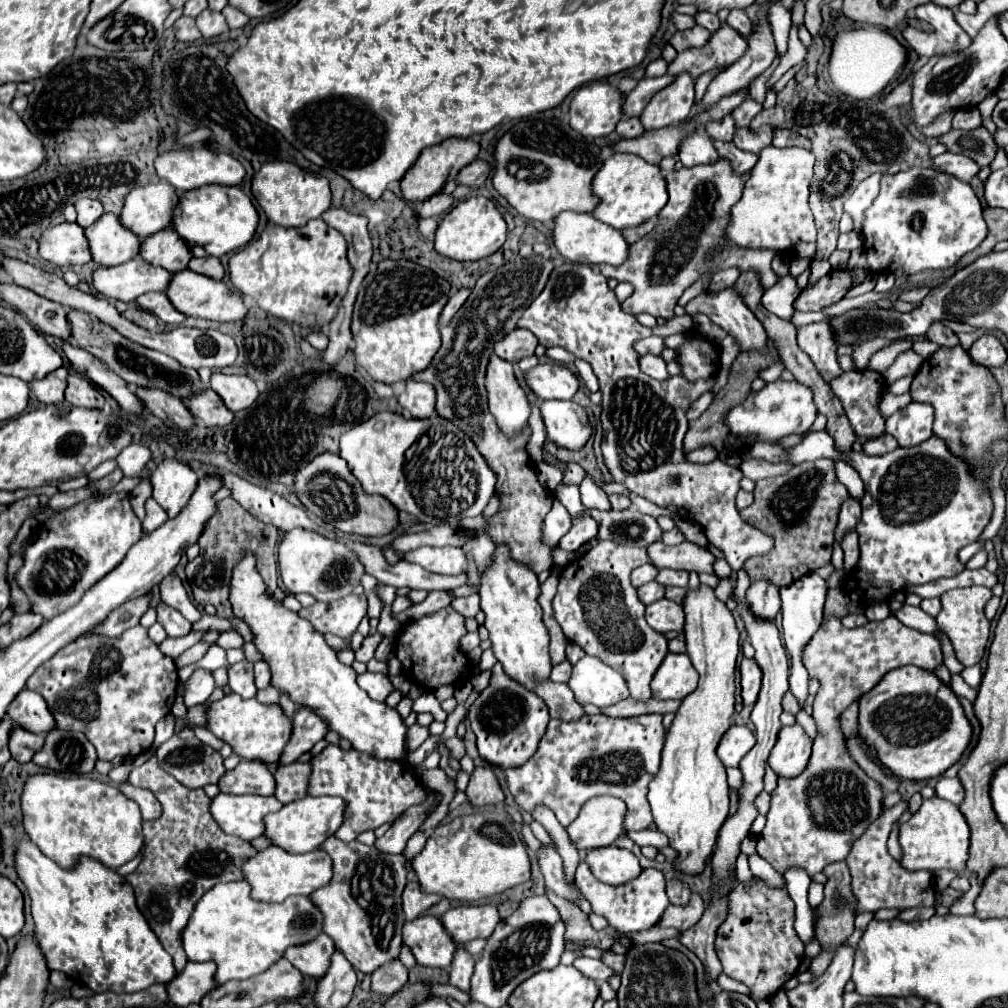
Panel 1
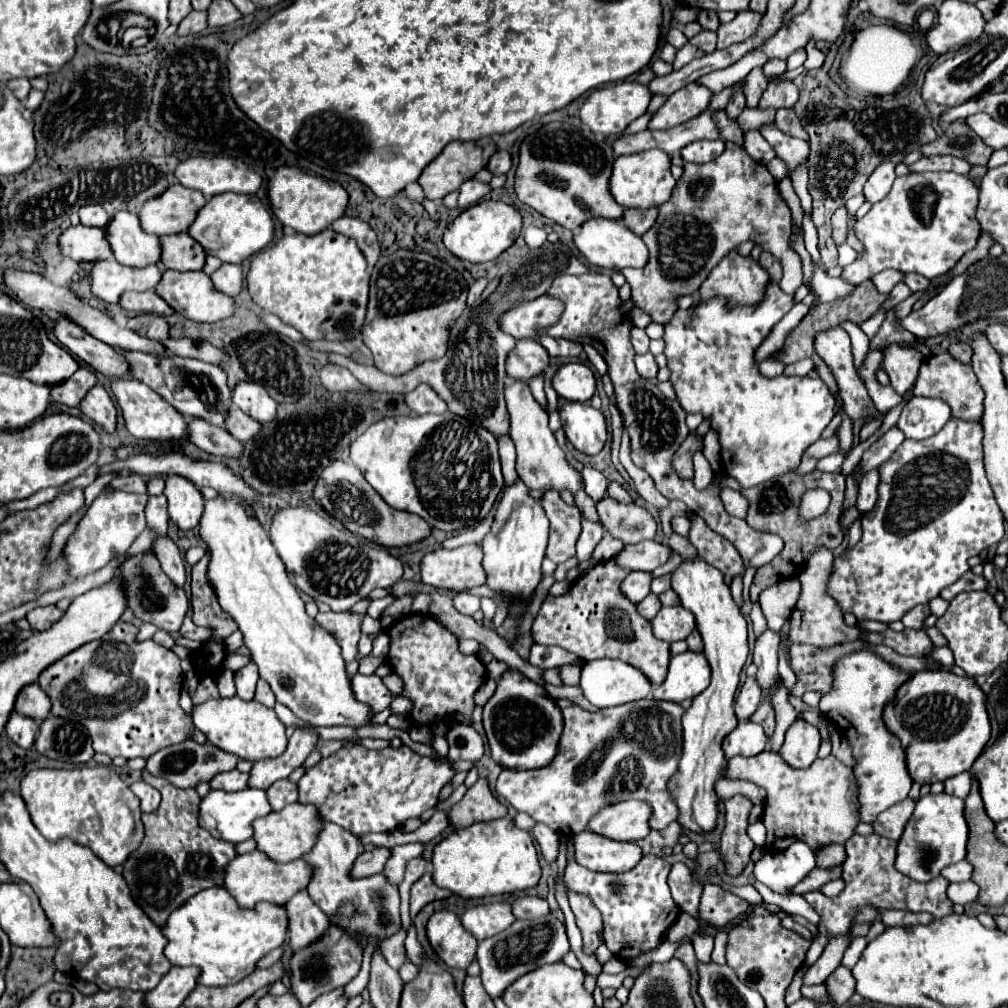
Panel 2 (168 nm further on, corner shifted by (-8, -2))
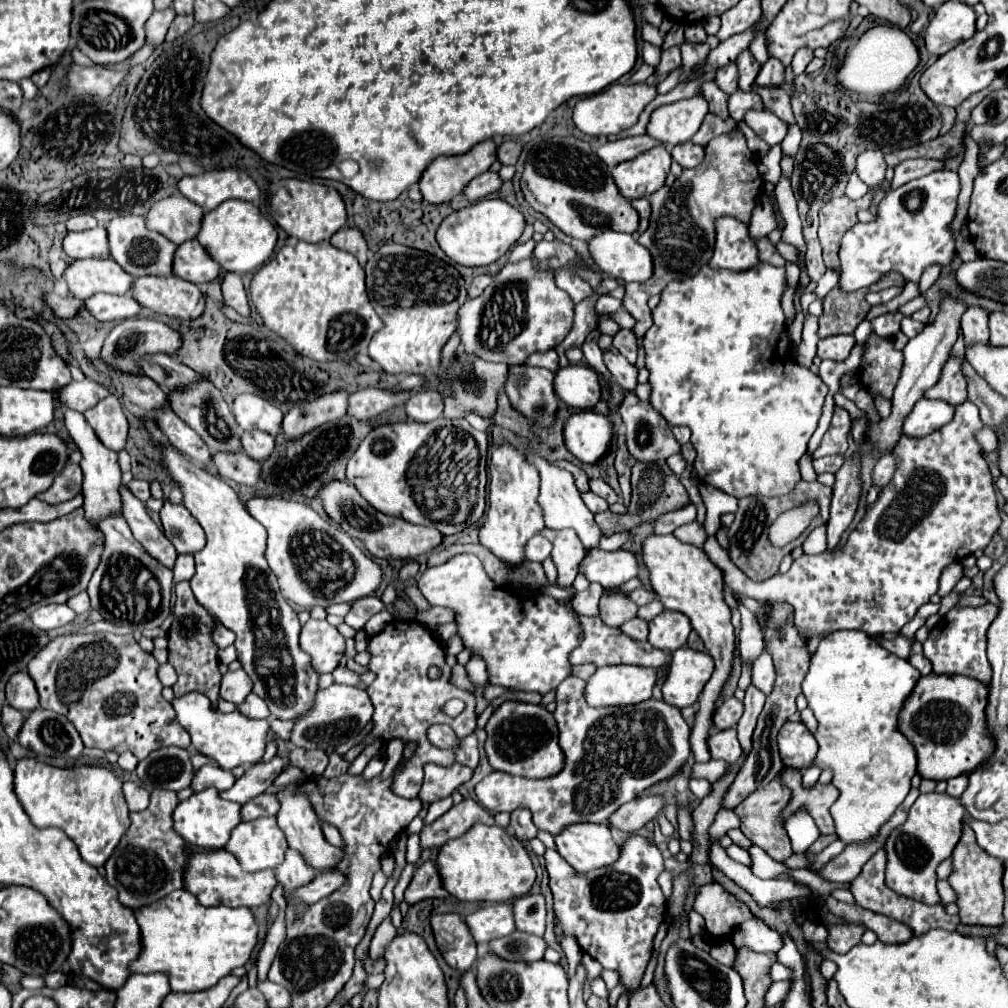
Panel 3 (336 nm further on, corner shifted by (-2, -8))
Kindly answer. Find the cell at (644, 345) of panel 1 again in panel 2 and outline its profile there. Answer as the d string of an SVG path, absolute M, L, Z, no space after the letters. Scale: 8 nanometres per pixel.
M635 328L635 330L631 332L631 342L633 342L633 348L635 348L637 354L649 352L649 342L651 342L651 338L645 334L645 330Z

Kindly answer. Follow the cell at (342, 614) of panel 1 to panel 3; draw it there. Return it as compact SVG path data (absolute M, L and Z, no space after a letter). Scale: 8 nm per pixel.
M309 620L301 628L301 650L311 656L317 674L329 674L337 668L345 652L345 638L327 620Z

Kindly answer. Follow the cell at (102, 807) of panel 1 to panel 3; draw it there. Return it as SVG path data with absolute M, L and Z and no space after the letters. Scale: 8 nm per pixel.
M21 758L17 760L17 766L15 766L15 794L35 826L61 828L77 844L81 858L91 866L103 866L105 860L115 850L117 842L121 840L123 832L129 828L129 810L121 792L121 780L103 766L57 768L35 758Z

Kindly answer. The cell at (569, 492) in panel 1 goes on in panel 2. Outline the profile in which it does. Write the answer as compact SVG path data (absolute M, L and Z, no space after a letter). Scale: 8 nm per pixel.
M583 516L583 524L581 524L581 534L579 534L579 540L577 540L577 558L579 558L579 568L581 572L587 572L593 568L589 560L595 544L601 540L603 536L603 526L599 522L593 522L593 520L587 520Z

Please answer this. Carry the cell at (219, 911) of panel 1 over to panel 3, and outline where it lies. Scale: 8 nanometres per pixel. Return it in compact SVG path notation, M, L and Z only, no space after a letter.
M185 890L171 892L165 900L137 908L133 912L141 928L141 954L129 964L129 972L163 972L169 976L169 986L175 992L199 992L207 990L217 980L227 976L233 968L245 966L251 958L253 948L257 946L257 922L249 908L225 908L225 906L201 906L193 894Z

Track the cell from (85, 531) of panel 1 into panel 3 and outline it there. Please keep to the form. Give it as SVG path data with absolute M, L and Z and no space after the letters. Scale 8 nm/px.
M65 410L65 428L83 456L81 464L79 464L83 470L83 476L85 476L85 480L83 480L83 498L85 498L83 508L85 508L87 520L97 526L97 522L101 518L105 518L113 512L121 512L121 496L117 490L121 484L121 468L117 464L117 452L103 446L103 442L97 438L93 428L87 424L85 416L77 410Z

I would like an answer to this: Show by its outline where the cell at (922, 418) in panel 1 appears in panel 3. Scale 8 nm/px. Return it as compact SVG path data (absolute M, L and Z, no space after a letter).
M921 398L911 414L905 418L903 430L907 436L913 438L921 438L927 436L939 428L943 428L945 424L949 424L953 420L955 414L955 406L949 406L943 400L929 400L929 398Z

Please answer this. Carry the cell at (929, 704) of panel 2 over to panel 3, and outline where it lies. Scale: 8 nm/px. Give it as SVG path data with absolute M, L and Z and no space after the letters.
M929 674L919 678L899 714L901 732L917 750L917 772L931 780L949 780L973 772L993 754L993 738L987 734L985 708L989 686L967 676Z

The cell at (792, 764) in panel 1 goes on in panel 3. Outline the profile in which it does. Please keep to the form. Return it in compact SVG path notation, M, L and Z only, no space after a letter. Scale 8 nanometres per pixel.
M785 722L777 736L781 760L787 768L809 768L817 754L817 740L803 722Z

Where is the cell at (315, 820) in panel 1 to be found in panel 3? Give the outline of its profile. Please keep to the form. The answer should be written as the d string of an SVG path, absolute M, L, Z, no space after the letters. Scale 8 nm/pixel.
M271 816L237 824L231 832L229 844L225 844L225 850L237 858L245 872L259 872L279 866L287 846L285 834L277 826L275 816Z

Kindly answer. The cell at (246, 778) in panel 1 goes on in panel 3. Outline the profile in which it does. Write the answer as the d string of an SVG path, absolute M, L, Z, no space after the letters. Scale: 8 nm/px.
M205 764L205 768L199 768L193 776L191 790L199 792L205 788L217 788L217 790L227 790L235 784L235 776L229 770L223 770L215 764Z

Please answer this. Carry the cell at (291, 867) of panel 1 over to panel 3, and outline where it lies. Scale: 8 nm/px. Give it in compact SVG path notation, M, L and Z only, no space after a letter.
M215 850L215 852L191 852L187 856L187 864L185 864L185 890L191 892L203 906L261 906L261 904L269 904L271 898L271 890L277 884L275 872L273 870L261 870L255 874L249 874L245 870L241 870L239 862L235 856L231 856L231 852L227 850Z

